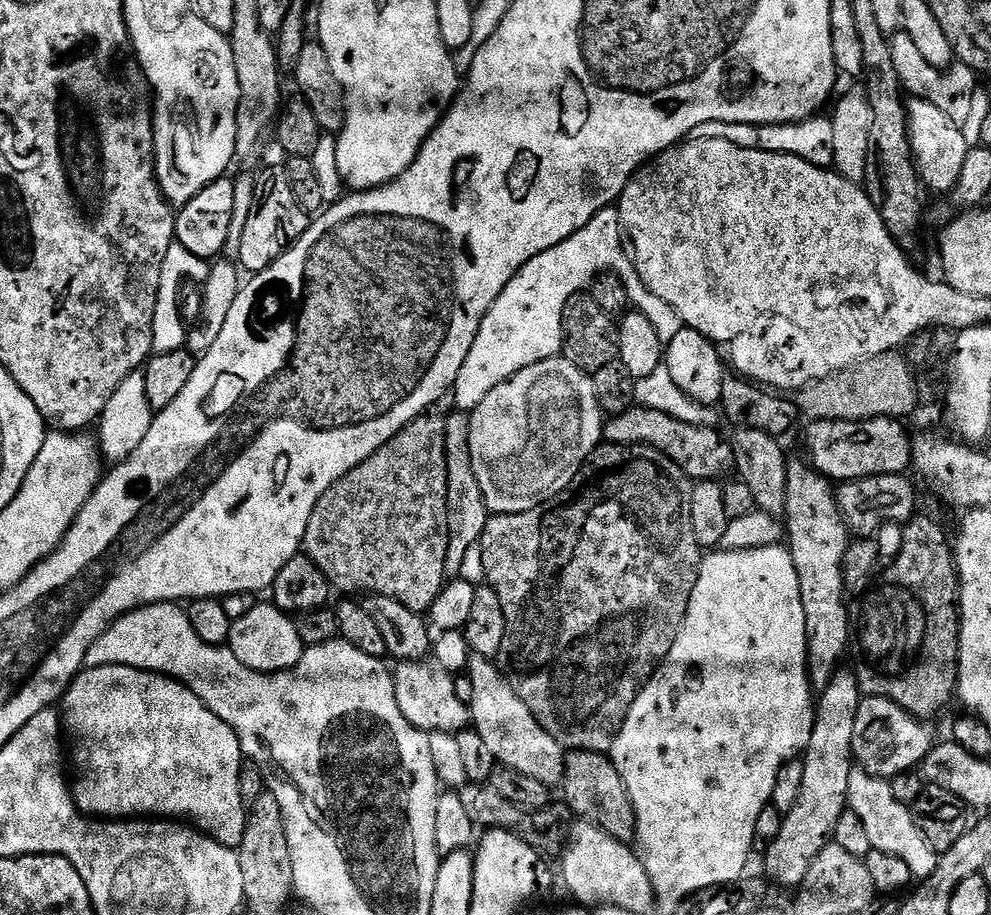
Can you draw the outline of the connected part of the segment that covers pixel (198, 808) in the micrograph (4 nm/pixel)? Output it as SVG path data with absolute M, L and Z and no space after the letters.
M107 664L97 668L85 667L72 680L71 686L62 697L62 716L66 721L66 732L76 739L76 744L80 749L76 752L76 780L71 785L72 799L76 801L76 809L81 814L89 818L175 818L180 822L187 822L191 827L201 831L206 836L211 836L222 846L233 850L239 849L246 834L246 822L248 821L248 808L242 798L240 789L240 769L242 767L242 753L240 743L218 718L203 704L203 702L184 684L179 684L177 680L170 680L166 676L157 676L154 672L143 672L130 666L118 666L117 664Z

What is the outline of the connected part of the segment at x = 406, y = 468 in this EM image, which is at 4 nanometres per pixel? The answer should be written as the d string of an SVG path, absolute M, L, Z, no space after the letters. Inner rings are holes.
M429 410L414 418L390 442L366 462L343 476L314 506L302 545L303 551L326 574L340 594L364 594L394 598L406 610L421 614L431 609L446 583L448 503L446 502L446 419Z

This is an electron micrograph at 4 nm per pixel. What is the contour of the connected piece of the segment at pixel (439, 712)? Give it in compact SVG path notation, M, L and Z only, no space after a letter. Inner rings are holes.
M435 658L422 660L405 660L397 663L394 668L392 681L398 698L398 706L406 718L415 728L423 732L463 732L470 724L469 705L458 698L458 690L453 673L442 670Z

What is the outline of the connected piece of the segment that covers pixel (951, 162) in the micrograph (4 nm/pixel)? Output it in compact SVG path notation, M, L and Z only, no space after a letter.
M909 99L906 104L908 115L908 143L912 147L912 158L923 187L932 192L951 193L966 162L970 141L961 129L938 106L925 100Z

